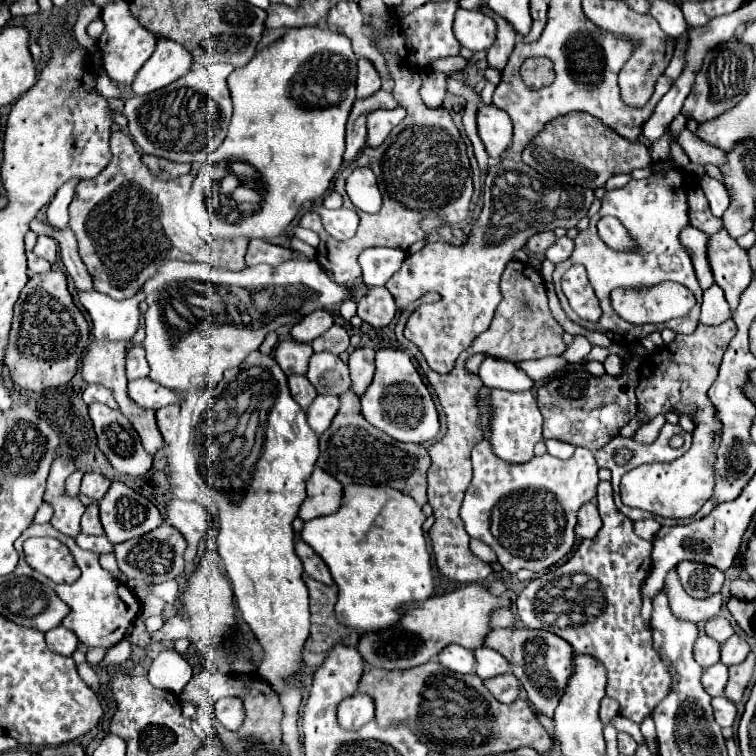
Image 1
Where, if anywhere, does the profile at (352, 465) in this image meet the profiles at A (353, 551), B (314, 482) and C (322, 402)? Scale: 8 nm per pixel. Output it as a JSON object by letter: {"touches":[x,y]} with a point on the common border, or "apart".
{"A":{"touches":[387,486]},"B":{"touches":[329,474]},"C":{"touches":[333,417]}}

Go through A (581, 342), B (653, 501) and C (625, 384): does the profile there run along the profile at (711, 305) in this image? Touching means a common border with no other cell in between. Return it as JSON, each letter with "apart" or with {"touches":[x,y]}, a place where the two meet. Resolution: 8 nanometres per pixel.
{"A":"apart","B":{"touches":[716,324]},"C":"apart"}

